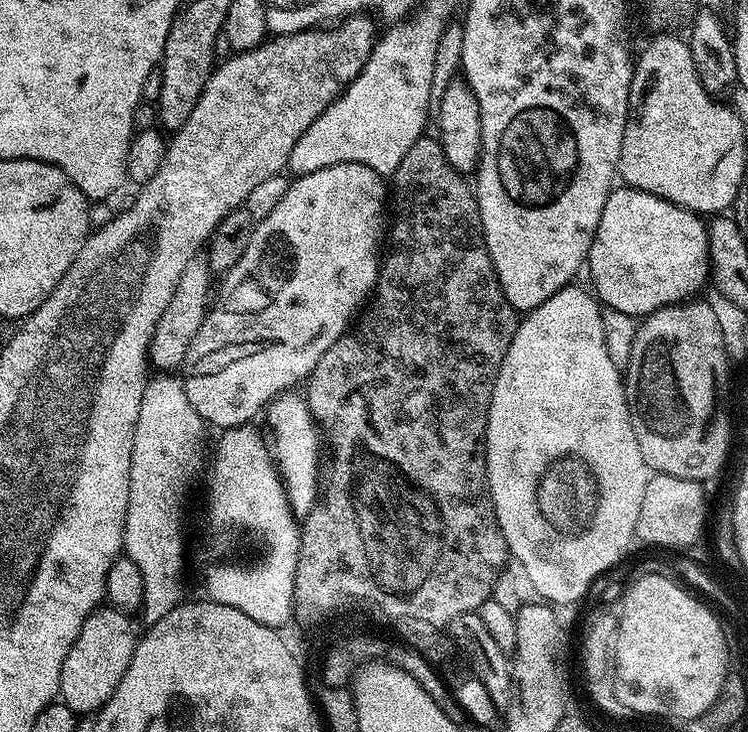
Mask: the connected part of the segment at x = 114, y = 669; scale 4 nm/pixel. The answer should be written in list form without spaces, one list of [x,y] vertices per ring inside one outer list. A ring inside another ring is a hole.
[[[101,606],[82,622],[82,630],[78,630],[78,638],[74,646],[70,646],[70,654],[66,654],[60,671],[58,696],[71,712],[95,714],[104,707],[114,690],[118,690],[118,682],[122,682],[122,674],[126,674],[130,666],[138,639],[128,620],[131,619],[116,607]]]

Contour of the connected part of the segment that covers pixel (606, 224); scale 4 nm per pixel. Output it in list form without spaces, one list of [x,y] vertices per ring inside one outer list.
[[[627,186],[613,187],[588,251],[586,272],[592,275],[591,287],[605,309],[633,318],[643,318],[671,304],[691,301],[695,297],[692,295],[710,280],[707,223],[690,209],[654,194]]]

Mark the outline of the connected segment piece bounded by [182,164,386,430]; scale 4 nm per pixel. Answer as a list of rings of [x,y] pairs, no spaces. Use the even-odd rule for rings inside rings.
[[[339,164],[322,170],[314,170],[305,176],[296,176],[282,194],[282,202],[266,214],[253,227],[252,241],[246,246],[246,254],[238,258],[238,262],[229,272],[223,273],[224,285],[220,288],[220,297],[215,297],[214,303],[209,307],[202,327],[198,334],[194,334],[194,342],[190,342],[190,350],[186,354],[182,365],[182,379],[186,398],[190,398],[190,406],[204,420],[205,425],[216,427],[216,430],[226,428],[242,428],[253,423],[256,415],[263,413],[268,405],[278,396],[295,389],[295,384],[303,385],[312,375],[314,366],[322,358],[325,348],[334,346],[338,338],[349,331],[353,323],[352,315],[359,313],[365,307],[366,301],[373,295],[376,280],[380,277],[380,265],[382,263],[382,248],[380,243],[386,240],[386,220],[384,224],[384,192],[386,196],[385,177],[379,176],[374,169],[365,164]]]

